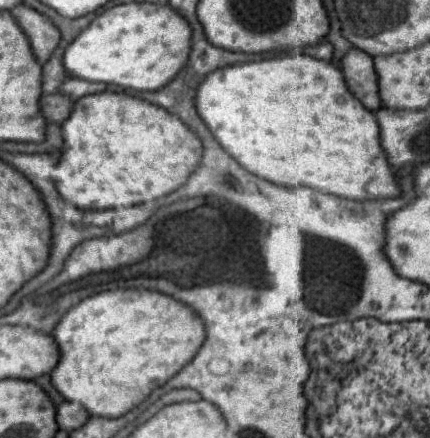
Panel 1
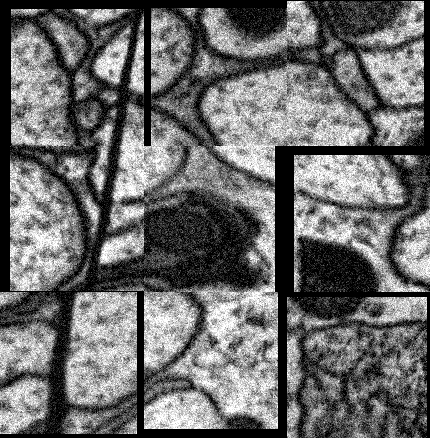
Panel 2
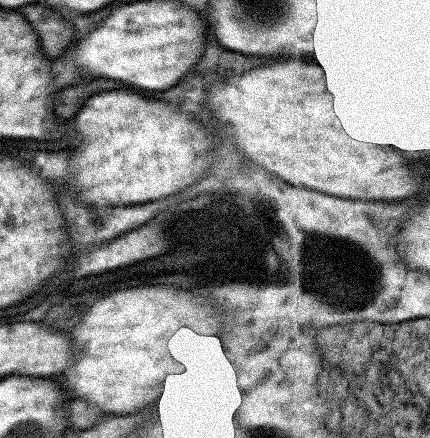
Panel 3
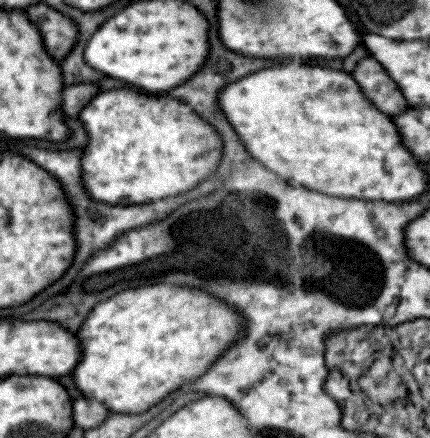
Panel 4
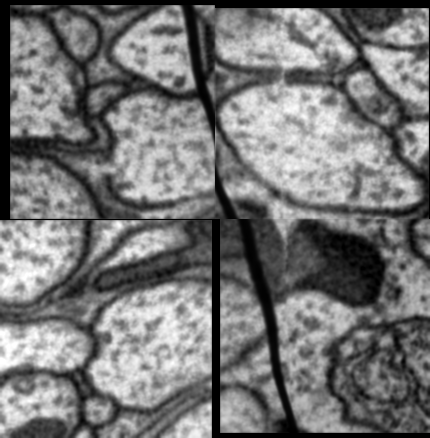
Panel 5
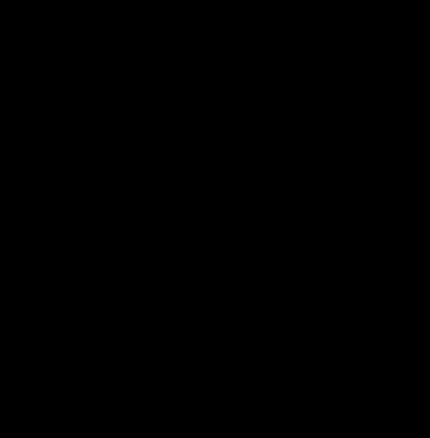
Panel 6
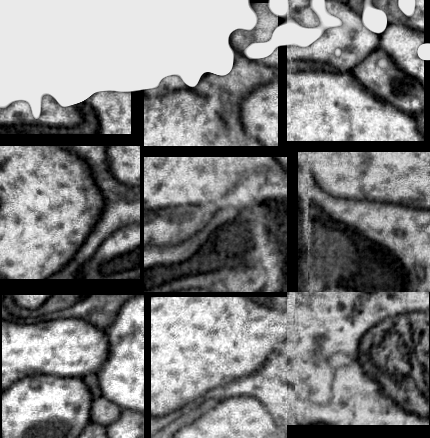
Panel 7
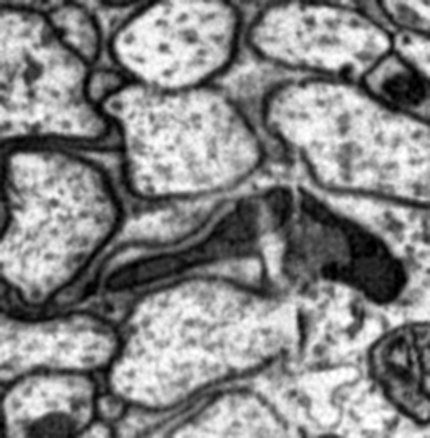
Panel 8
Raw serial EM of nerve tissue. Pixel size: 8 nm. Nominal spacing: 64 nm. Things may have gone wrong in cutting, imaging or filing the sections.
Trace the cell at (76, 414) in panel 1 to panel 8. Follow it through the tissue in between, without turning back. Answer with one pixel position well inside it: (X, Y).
(108, 409)

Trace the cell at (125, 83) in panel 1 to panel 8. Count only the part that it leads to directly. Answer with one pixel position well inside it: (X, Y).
(186, 38)

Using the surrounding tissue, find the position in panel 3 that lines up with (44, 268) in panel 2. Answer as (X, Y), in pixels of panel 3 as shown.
(19, 268)

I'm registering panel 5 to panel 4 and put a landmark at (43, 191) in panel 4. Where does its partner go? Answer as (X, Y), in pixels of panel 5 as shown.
(61, 194)

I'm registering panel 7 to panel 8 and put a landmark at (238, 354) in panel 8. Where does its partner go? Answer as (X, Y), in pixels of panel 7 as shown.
(246, 359)

